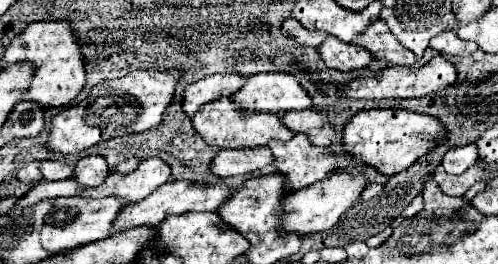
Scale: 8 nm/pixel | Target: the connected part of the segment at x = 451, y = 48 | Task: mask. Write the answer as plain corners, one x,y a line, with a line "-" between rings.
453,30
449,32
443,32
439,36
435,36
429,46
441,54
449,54
449,56
471,56
477,46
475,42
463,42

